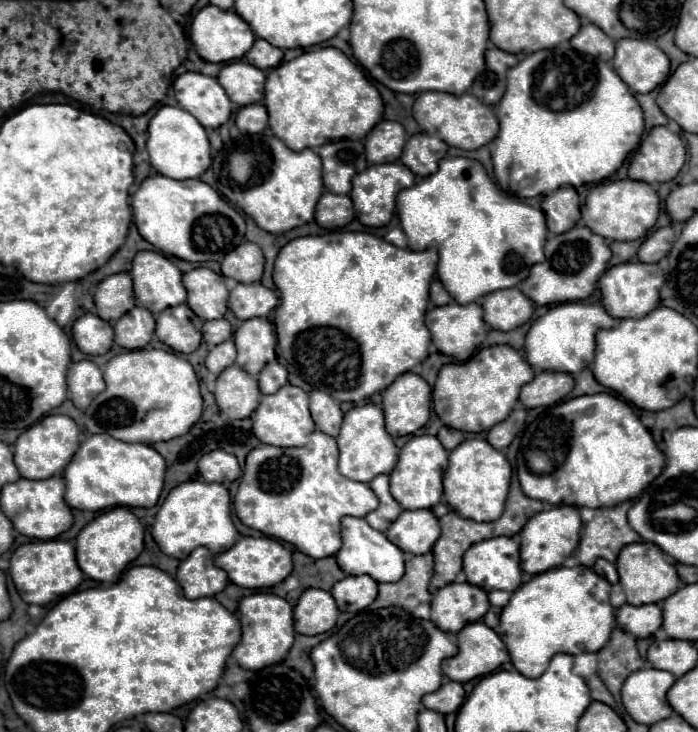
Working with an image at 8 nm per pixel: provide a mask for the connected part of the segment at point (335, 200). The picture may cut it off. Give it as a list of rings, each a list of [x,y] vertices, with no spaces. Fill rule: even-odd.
[[[325,192],[319,198],[317,210],[315,210],[315,220],[321,228],[337,230],[337,228],[347,226],[353,218],[355,218],[355,210],[353,210],[353,204],[351,204],[349,196],[339,196],[339,194]]]

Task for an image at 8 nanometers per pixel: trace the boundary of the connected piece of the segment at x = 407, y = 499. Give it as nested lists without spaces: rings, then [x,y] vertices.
[[[413,436],[399,452],[397,466],[389,474],[389,486],[393,498],[407,508],[433,508],[443,496],[443,470],[447,468],[449,452],[435,436]]]

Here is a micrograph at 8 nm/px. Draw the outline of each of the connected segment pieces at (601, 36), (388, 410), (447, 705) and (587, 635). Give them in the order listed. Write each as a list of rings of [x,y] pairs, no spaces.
[[[587,24],[583,26],[573,38],[571,38],[571,46],[583,54],[591,54],[595,58],[601,58],[605,62],[609,62],[615,54],[615,42],[601,30],[595,28],[595,24]]]
[[[405,372],[383,392],[385,428],[391,436],[407,436],[429,420],[431,388],[413,372]]]
[[[445,682],[437,692],[431,692],[423,696],[423,706],[429,710],[435,710],[439,714],[455,712],[465,700],[465,690],[459,682]]]
[[[587,566],[553,568],[521,584],[499,616],[499,636],[507,644],[513,666],[527,678],[539,678],[551,656],[559,652],[597,652],[609,640],[615,610],[609,604],[611,584]]]

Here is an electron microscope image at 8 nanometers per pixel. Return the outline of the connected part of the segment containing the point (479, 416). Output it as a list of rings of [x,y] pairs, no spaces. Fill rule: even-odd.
[[[511,346],[481,348],[471,360],[451,362],[439,370],[433,388],[433,408],[445,426],[477,434],[503,422],[519,398],[521,386],[531,380],[531,366]]]

